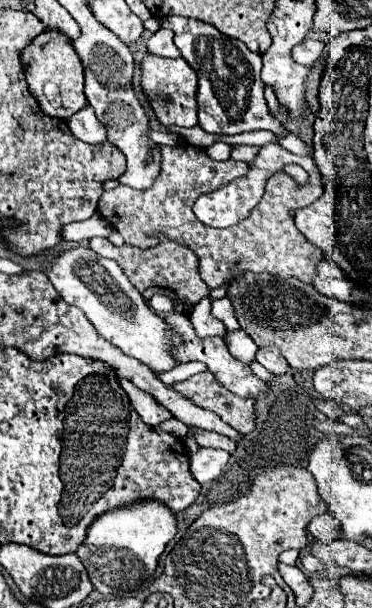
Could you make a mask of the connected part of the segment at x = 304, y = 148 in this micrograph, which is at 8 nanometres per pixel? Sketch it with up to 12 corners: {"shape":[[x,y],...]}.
{"shape":[[296,135],[278,137],[278,143],[304,157],[312,157],[312,147]]}

